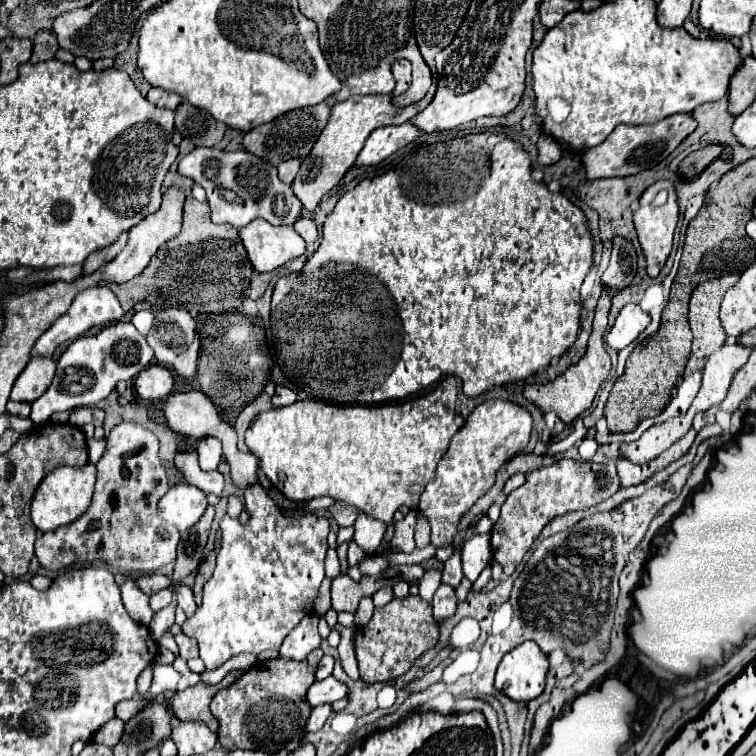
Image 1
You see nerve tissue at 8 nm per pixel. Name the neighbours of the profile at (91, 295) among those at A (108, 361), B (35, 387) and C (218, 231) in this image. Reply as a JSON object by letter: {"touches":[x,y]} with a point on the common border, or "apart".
{"A":{"touches":[109,324]},"B":{"touches":[42,356]},"C":{"touches":[118,301]}}

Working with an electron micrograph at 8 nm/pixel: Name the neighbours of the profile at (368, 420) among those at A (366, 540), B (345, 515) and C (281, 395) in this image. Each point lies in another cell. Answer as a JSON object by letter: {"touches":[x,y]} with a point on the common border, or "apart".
{"A":{"touches":[373,517]},"B":{"touches":[348,505]},"C":{"touches":[285,405]}}

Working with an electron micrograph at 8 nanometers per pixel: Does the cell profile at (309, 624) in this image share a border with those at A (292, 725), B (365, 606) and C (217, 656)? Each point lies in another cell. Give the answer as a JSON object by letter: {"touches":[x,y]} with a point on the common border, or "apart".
{"A":{"touches":[298,659]},"B":"apart","C":{"touches":[294,627]}}

